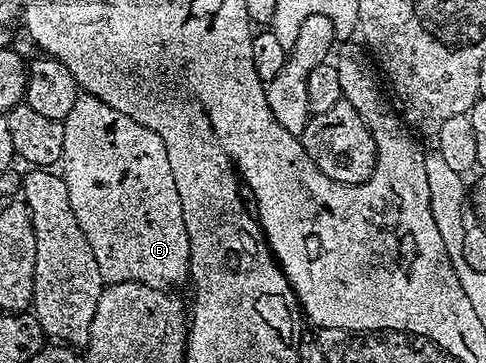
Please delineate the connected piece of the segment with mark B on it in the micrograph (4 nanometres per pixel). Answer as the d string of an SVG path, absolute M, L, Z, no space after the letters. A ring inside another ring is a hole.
M78 92L74 105L63 121L63 155L59 162L61 178L67 183L67 195L71 199L71 211L75 211L75 219L79 219L79 227L83 227L83 235L87 235L87 243L91 243L91 251L95 251L95 263L99 263L99 275L102 282L114 285L124 281L138 281L152 289L172 290L173 285L181 285L190 280L189 276L189 240L187 227L183 223L183 203L179 203L179 190L175 188L175 175L171 175L171 159L167 159L167 147L163 147L163 139L151 131L151 127L143 127L143 123L135 123L131 115L123 115L123 111L115 111L103 99L95 99L95 95Z

